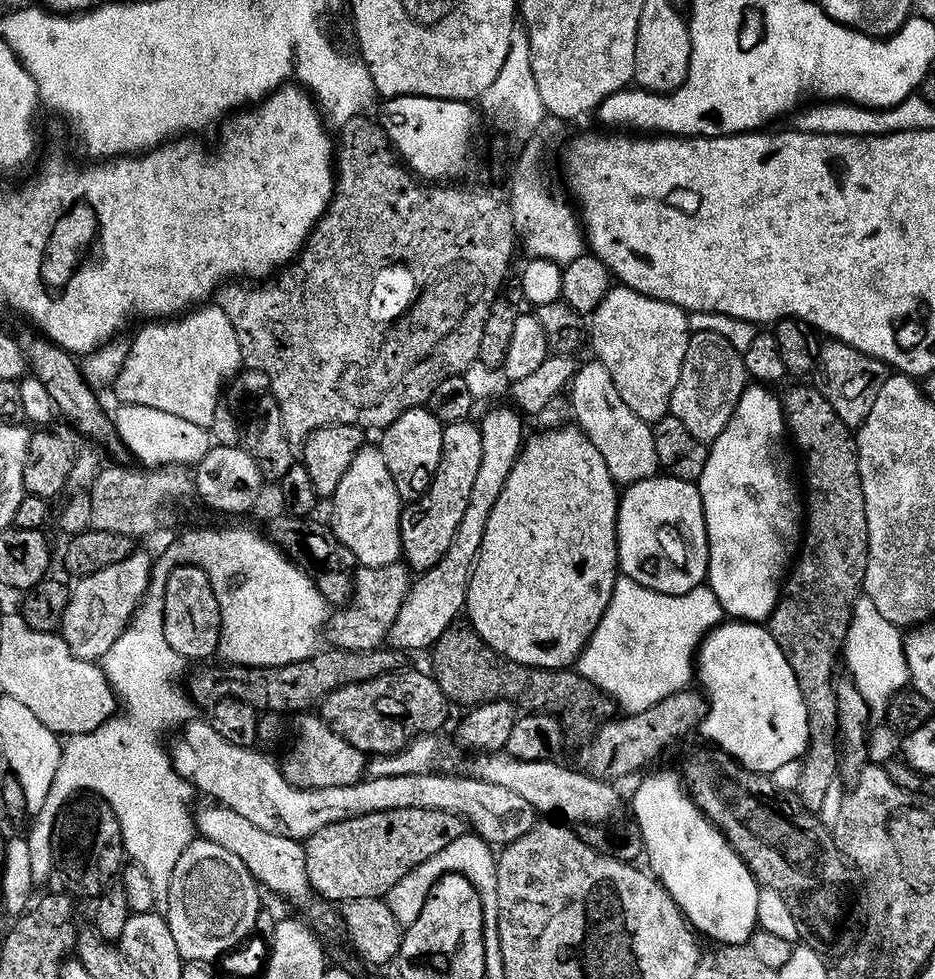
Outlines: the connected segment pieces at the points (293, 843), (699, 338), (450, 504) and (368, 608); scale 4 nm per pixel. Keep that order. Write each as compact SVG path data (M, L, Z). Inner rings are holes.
M208 806L195 813L196 830L203 839L209 840L217 846L230 851L235 857L240 858L246 864L246 869L254 877L257 883L293 900L300 908L308 911L309 921L317 920L324 928L339 929L342 924L342 916L329 901L316 895L312 889L312 883L306 870L306 854L304 844L299 840L282 838L278 834L270 834L266 830L258 830L254 822L242 818L242 814L234 814L234 810L223 806Z
M697 332L688 341L686 362L682 362L682 378L678 390L674 390L671 415L678 417L694 438L705 442L717 440L722 430L730 426L730 418L734 418L738 402L749 386L750 377L741 352L734 350L722 334Z
M466 419L447 425L444 429L442 462L430 490L422 499L409 503L400 517L400 537L404 547L402 560L413 573L429 572L438 566L438 562L442 562L442 558L446 558L458 534L458 526L462 526L466 506L470 506L470 494L474 491L474 482L481 466L482 430L479 423Z
M403 563L391 564L385 568L357 567L356 590L352 593L350 603L341 607L337 611L340 613L337 616L335 613L328 621L326 636L327 639L332 639L331 647L351 652L385 647L398 614L402 614L402 606L413 583L413 577Z

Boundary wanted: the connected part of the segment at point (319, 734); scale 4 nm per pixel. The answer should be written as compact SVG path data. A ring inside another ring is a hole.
M323 719L308 720L300 728L300 737L282 759L282 771L296 788L329 788L359 784L366 776L366 756L346 742Z

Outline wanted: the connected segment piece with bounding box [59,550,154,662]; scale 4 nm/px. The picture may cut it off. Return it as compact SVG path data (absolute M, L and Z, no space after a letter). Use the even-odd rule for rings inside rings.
M136 550L130 558L126 558L126 562L118 562L118 566L106 566L106 570L98 570L92 576L75 581L70 606L66 608L64 620L59 626L66 646L70 646L72 653L93 662L103 661L104 656L110 654L114 642L118 642L118 638L122 638L124 631L131 626L140 603L148 595L153 567L153 557Z

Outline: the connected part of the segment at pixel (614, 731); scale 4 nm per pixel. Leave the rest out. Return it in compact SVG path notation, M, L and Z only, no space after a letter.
M685 690L674 694L670 698L666 698L662 702L658 702L658 706L650 706L650 710L646 710L637 716L625 715L624 720L611 720L605 723L599 731L597 731L588 744L580 752L579 771L585 772L587 776L592 776L596 780L607 780L609 782L617 782L616 780L624 780L627 776L635 774L639 768L644 768L647 764L652 764L671 744L679 742L683 736L688 736L691 732L695 733L707 716L709 705L706 703L705 697L699 691Z

